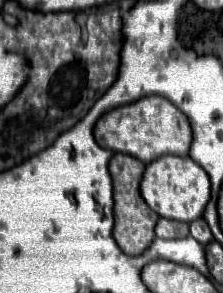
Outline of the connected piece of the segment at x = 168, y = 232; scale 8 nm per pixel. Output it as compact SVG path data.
M160 219L156 225L156 237L160 239L182 239L188 235L190 235L190 229L186 223L174 223L170 219Z

